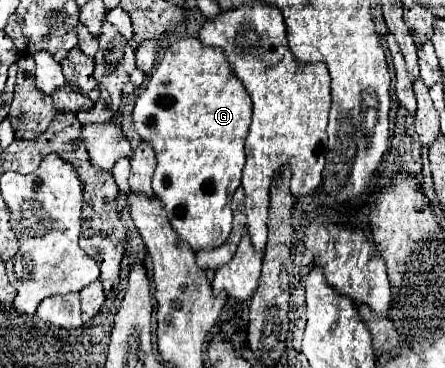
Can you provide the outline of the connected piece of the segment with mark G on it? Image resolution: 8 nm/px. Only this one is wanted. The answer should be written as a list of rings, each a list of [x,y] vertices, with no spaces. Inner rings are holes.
[[[194,37],[174,41],[164,57],[160,59],[156,71],[152,73],[148,85],[138,95],[134,105],[134,129],[140,137],[150,143],[156,151],[156,171],[152,175],[154,195],[164,203],[168,219],[180,239],[184,239],[194,251],[220,247],[232,229],[232,209],[230,199],[240,187],[242,167],[246,161],[244,141],[252,117],[252,99],[244,85],[230,69],[224,51],[218,47],[204,47]]]

